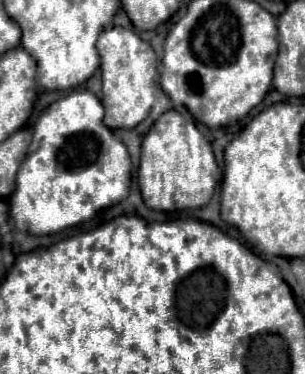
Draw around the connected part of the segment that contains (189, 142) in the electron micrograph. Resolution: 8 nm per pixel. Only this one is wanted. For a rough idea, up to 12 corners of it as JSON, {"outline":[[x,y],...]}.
{"outline":[[160,115],[142,141],[138,185],[150,209],[206,205],[212,145],[192,118]]}

